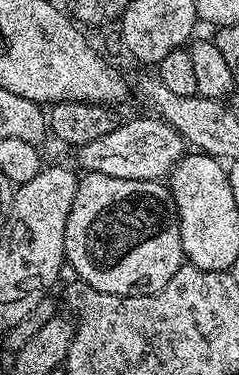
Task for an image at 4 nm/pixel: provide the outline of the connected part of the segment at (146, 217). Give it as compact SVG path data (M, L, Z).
M86 173L78 182L76 199L72 203L72 211L68 215L68 227L64 227L64 251L68 265L75 269L77 280L85 281L96 291L104 291L121 297L135 297L136 295L152 295L176 275L176 271L184 264L182 251L182 236L180 235L180 219L178 208L174 202L174 196L170 194L169 184L162 181L137 181L136 179L116 179L112 175L100 175L99 173Z

